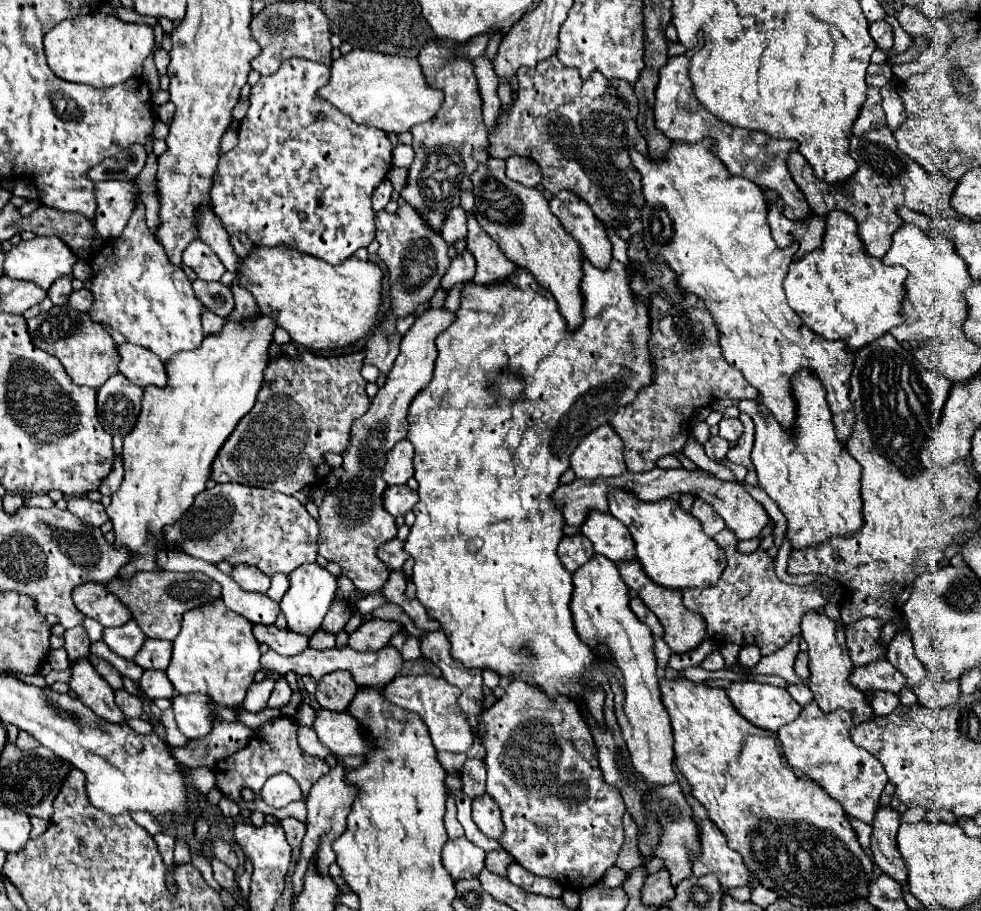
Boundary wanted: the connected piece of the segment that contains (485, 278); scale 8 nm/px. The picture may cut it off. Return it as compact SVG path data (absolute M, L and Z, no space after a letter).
M468 214L468 250L476 258L476 284L504 284L508 278L516 272L516 266L504 256L500 246L484 232L480 230L476 218Z

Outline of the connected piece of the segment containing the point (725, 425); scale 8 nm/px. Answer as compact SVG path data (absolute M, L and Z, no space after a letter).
M722 418L718 428L720 428L720 436L724 440L728 440L730 446L738 444L738 440L742 436L742 430L744 430L744 426L742 426L742 422L738 418Z

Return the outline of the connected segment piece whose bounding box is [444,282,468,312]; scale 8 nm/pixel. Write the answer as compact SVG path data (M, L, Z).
M464 282L464 284L456 284L456 286L452 286L452 288L448 290L448 298L446 298L444 308L452 310L452 312L456 312L456 310L460 308L460 294L462 294L462 288L464 288L466 284L468 284L468 282Z

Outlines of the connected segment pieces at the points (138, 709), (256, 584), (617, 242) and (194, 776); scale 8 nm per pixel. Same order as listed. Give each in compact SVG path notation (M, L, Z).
M118 690L118 692L116 692L116 704L118 704L118 708L120 708L126 716L138 718L138 716L144 714L144 704L142 704L142 700L138 700L136 696L128 694L126 690Z
M238 564L234 566L232 578L238 582L240 588L244 590L252 590L252 592L266 592L270 588L270 578L266 574L260 574L260 570L256 570L256 566L244 566Z
M606 228L606 232L608 232L610 242L612 242L612 248L614 248L614 258L616 258L618 262L622 262L624 266L628 266L628 262L630 262L628 256L626 256L626 252L628 252L628 244L626 244L624 240L620 240L612 228Z
M196 768L196 770L190 770L190 772L186 772L186 778L206 796L208 794L208 790L212 790L216 784L216 776L214 776L214 772L210 770L210 768Z

